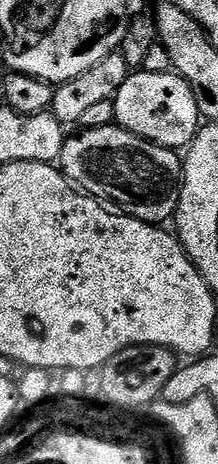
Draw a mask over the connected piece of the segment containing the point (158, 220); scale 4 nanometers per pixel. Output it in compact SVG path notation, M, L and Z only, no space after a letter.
M118 125L101 129L83 129L78 133L80 135L75 135L72 139L70 136L64 142L63 151L57 160L63 174L76 187L100 201L116 203L111 205L146 223L163 225L166 224L166 219L168 222L174 216L179 208L179 192L183 190L183 165L180 156L175 156L178 154L172 148L150 143Z

